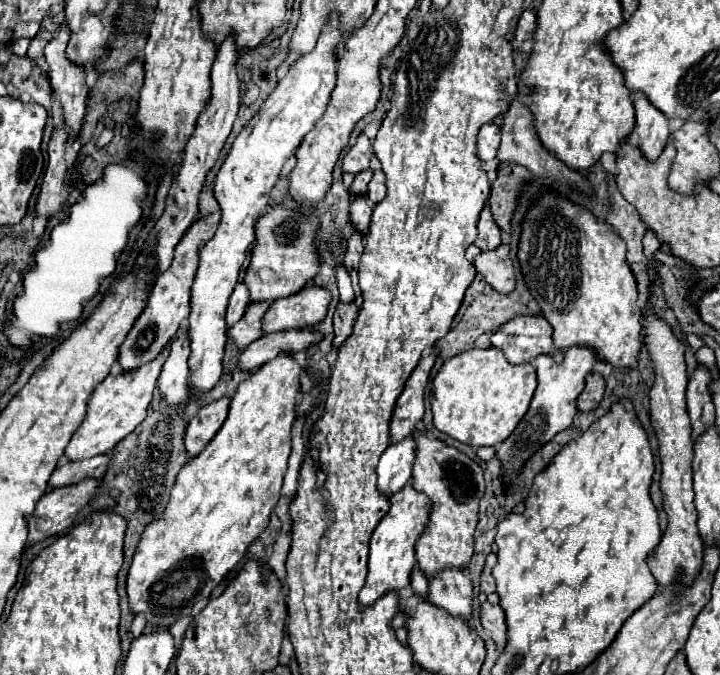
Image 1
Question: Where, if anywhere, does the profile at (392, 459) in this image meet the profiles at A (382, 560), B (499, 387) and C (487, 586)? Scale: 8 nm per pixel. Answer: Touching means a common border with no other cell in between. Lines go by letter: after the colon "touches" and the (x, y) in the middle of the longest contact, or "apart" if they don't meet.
A: touches (400, 489)
B: apart
C: apart

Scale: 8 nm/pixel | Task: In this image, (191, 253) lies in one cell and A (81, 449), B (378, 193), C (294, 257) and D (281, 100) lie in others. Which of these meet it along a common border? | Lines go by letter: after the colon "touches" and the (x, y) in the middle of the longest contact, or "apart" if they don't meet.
A: touches (147, 362)
B: apart
C: apart
D: touches (194, 277)

